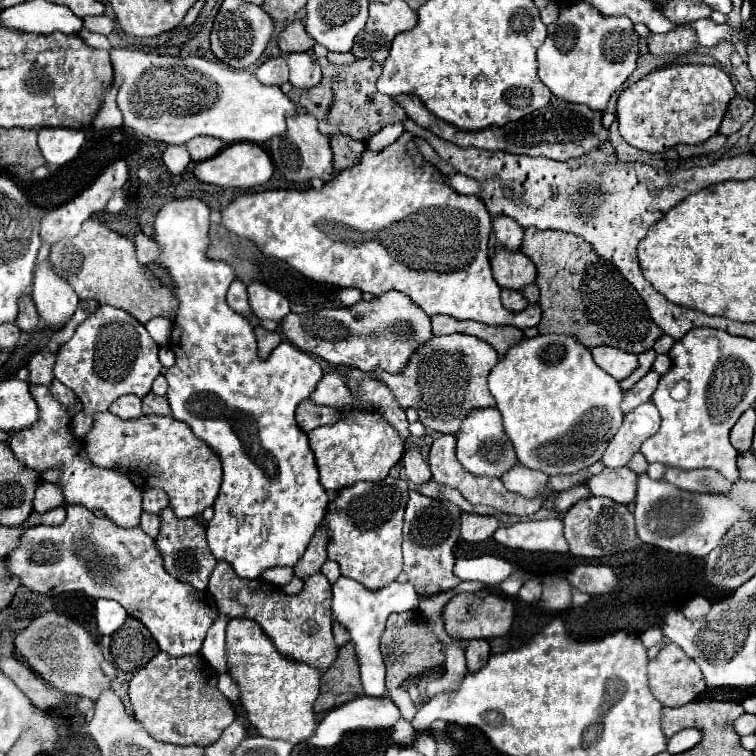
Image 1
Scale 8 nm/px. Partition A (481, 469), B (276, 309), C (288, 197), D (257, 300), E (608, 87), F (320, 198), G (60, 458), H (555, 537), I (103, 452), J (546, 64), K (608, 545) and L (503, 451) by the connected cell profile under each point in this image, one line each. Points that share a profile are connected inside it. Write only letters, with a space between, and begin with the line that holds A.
A L
B D
C F
E J
G
H
I
K

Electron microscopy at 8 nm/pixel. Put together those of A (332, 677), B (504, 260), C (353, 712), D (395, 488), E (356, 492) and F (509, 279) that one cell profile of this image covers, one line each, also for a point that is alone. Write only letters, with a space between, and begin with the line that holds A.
A
B F
C
D E

